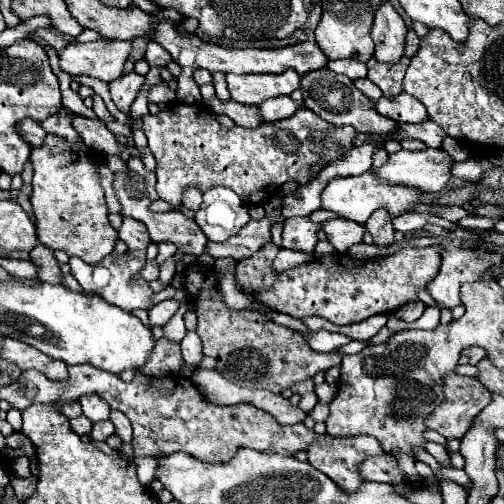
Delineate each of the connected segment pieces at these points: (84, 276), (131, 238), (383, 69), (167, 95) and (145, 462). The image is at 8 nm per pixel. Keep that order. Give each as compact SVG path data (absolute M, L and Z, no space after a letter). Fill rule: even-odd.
M134 251L134 255L124 253L120 257L104 257L102 263L98 265L88 265L78 257L70 257L70 267L72 267L72 275L74 279L92 293L98 293L100 297L104 297L108 303L118 305L124 311L134 311L134 309L150 309L150 297L154 295L152 289L148 287L148 281L138 279L138 273L142 271L142 267L146 265L146 251ZM132 279L136 279L136 283L132 283Z
M124 217L118 237L128 245L128 249L146 249L150 243L148 229L144 229L144 223L132 217Z
M406 55L394 65L376 63L376 67L368 69L368 79L372 83L376 83L386 97L394 97L394 95L402 93L402 81L404 81L404 73L406 73L408 65L410 65L410 57L406 57Z
M160 83L150 89L148 92L149 103L173 103L176 100L175 91L171 90L168 85Z
M140 457L140 459L134 459L134 465L136 465L136 473L138 473L138 479L144 483L144 485L150 485L150 481L154 481L154 473L158 469L158 461L156 459L150 459L150 457Z

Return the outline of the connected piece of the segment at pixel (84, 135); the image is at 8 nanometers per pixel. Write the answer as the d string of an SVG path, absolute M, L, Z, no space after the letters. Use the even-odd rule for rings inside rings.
M72 113L72 127L76 129L76 133L80 133L80 139L88 147L92 147L104 155L118 155L122 161L130 159L130 153L132 153L130 145L126 151L122 151L122 147L116 143L116 137L106 129L106 125L102 121Z

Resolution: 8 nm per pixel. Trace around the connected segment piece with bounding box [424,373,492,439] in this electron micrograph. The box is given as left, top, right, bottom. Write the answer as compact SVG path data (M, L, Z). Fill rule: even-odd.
M456 373L444 375L442 387L444 387L444 401L430 413L428 421L424 421L424 425L428 429L438 431L446 439L462 439L464 433L470 429L474 417L492 401L492 393L476 377L462 377Z

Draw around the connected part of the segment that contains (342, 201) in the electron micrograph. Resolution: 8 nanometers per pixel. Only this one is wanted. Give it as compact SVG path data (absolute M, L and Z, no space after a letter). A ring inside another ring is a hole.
M368 171L358 177L332 179L322 191L322 207L328 211L334 211L340 217L346 217L364 225L376 209L386 209L390 217L398 217L402 213L412 211L414 205L420 201L420 195L422 193L418 189L408 189L408 185L388 185L388 181L380 181L376 173Z

